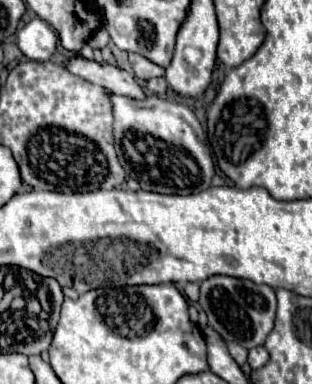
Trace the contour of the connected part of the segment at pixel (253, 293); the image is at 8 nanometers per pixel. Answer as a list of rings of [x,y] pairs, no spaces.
[[[211,276],[199,284],[197,304],[205,310],[209,326],[217,330],[225,342],[237,342],[247,350],[265,344],[265,338],[273,330],[277,300],[275,290],[267,284],[255,284],[233,276]]]

